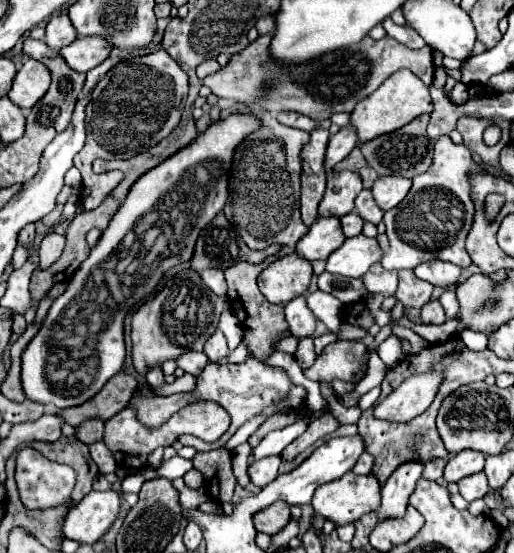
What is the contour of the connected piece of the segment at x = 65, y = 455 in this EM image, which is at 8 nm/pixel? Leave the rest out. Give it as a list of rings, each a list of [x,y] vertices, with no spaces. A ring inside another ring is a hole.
[[[74,435],[70,437],[60,437],[60,441],[54,443],[44,443],[44,441],[32,441],[30,443],[34,449],[38,449],[42,455],[46,455],[52,461],[58,463],[66,463],[76,471],[76,487],[72,493],[74,501],[80,501],[84,495],[88,495],[92,491],[92,481],[98,475],[94,461],[90,459],[90,451],[88,445],[84,445],[82,441],[78,441]]]

